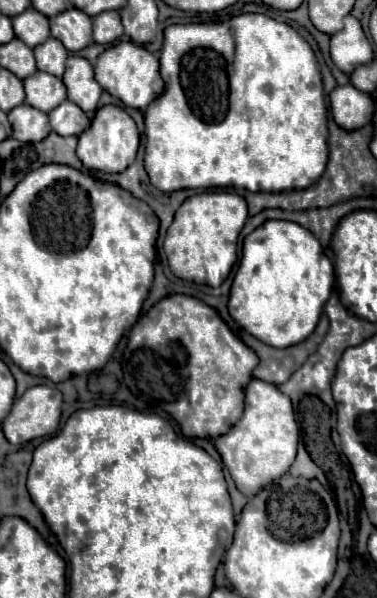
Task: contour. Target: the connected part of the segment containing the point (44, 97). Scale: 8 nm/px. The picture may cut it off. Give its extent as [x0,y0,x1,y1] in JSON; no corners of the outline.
[25,73,67,113]

